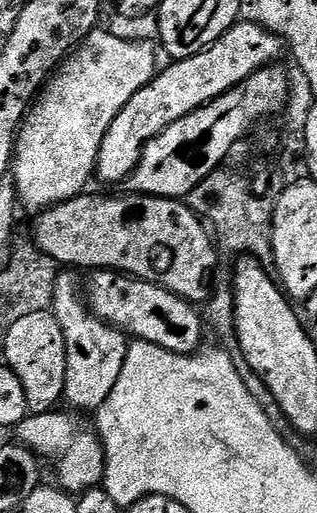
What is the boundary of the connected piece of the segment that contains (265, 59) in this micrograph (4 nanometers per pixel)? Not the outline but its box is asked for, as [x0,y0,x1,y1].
[97,21,284,185]

